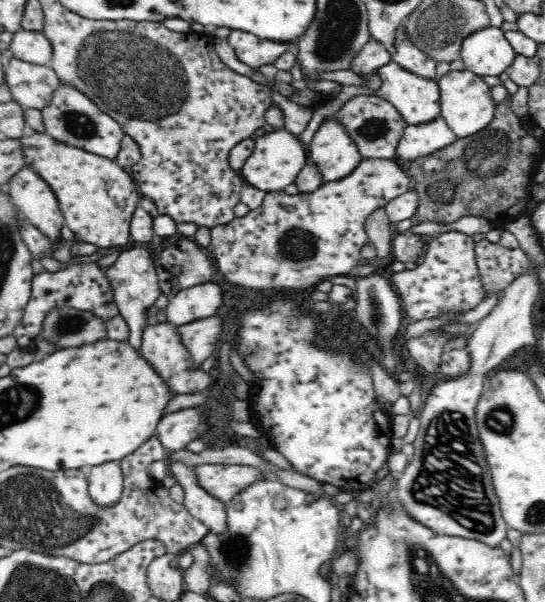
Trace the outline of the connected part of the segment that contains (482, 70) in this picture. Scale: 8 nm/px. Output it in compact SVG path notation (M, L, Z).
M495 26L469 34L460 46L464 68L482 77L506 72L517 55L506 33Z

